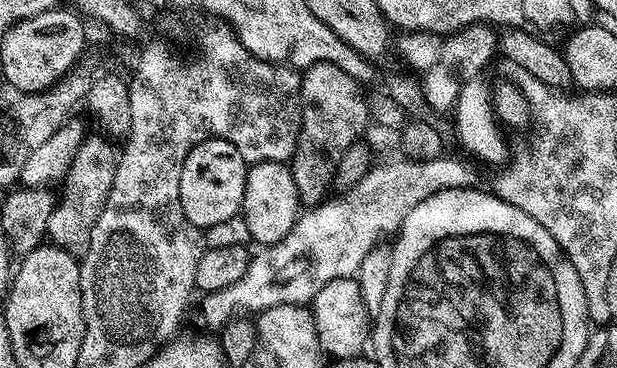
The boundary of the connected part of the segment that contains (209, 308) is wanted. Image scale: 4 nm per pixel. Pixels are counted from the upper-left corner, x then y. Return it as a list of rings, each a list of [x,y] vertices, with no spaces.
[[[441,156],[425,162],[403,160],[404,162],[388,162],[385,166],[373,165],[368,174],[362,176],[362,180],[358,180],[354,189],[338,196],[340,198],[334,202],[326,200],[305,209],[297,218],[294,228],[286,232],[281,242],[257,249],[258,252],[255,251],[251,255],[246,274],[240,280],[228,288],[222,288],[221,291],[205,293],[200,298],[201,320],[208,326],[219,328],[232,321],[237,312],[244,312],[240,310],[261,312],[275,305],[303,306],[311,303],[312,298],[330,280],[353,277],[358,272],[362,260],[366,260],[366,256],[370,256],[370,252],[381,245],[380,237],[383,234],[395,235],[403,226],[408,214],[418,208],[422,200],[443,190],[471,190],[477,185],[476,174],[466,163],[448,157]]]

